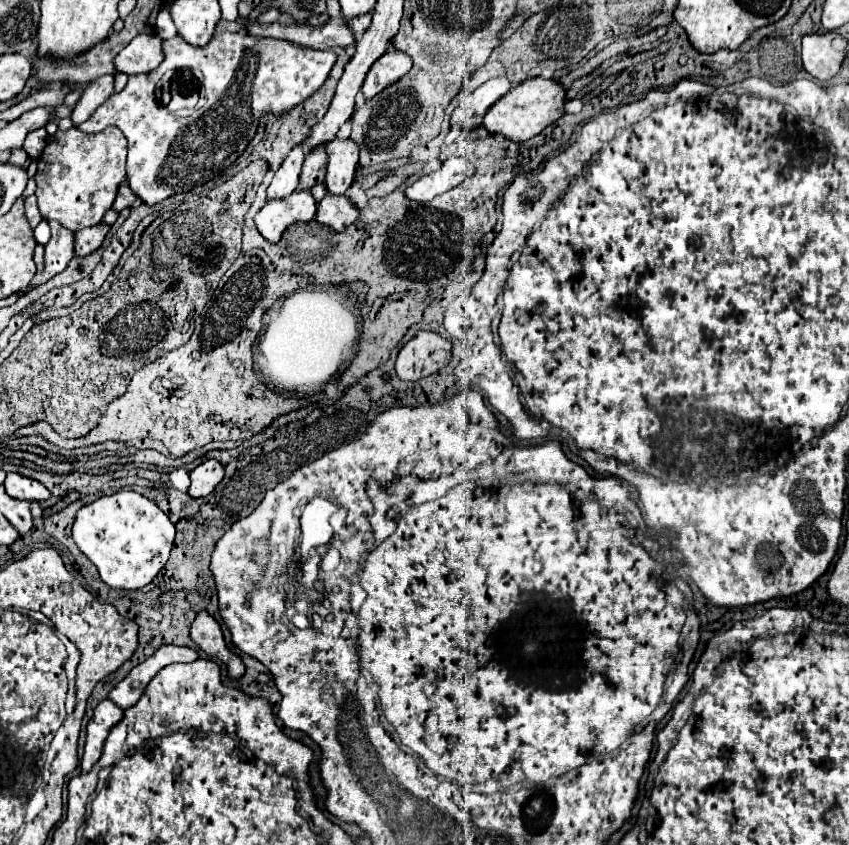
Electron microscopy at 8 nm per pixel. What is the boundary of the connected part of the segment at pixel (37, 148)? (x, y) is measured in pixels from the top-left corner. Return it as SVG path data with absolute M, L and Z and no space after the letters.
M40 128L30 132L24 141L23 148L27 154L33 158L39 158L45 146L49 142L49 136L45 128Z

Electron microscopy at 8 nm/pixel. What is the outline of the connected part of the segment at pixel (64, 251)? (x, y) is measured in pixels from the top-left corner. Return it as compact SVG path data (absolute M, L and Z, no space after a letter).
M47 220L51 226L51 240L45 244L45 256L43 256L43 270L35 272L33 280L29 282L27 288L19 290L19 294L25 294L29 290L33 290L35 286L45 284L47 280L51 280L55 274L63 272L67 268L67 262L75 256L73 254L73 232L63 230L63 226L59 226L55 220Z

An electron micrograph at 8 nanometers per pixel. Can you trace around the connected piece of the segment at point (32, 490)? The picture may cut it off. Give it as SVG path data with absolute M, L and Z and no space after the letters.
M7 474L3 486L5 486L5 492L11 498L17 498L17 500L43 502L43 500L47 500L51 496L49 490L41 482L31 480L31 478L25 478L21 474Z

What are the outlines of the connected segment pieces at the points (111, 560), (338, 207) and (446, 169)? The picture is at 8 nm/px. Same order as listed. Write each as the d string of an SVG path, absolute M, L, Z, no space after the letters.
M133 490L101 496L79 510L73 524L77 548L97 566L101 580L117 590L139 590L147 586L169 560L175 526L157 504Z
M327 194L317 204L315 220L323 226L333 228L335 232L343 232L349 224L353 224L357 220L357 216L359 216L359 210L351 204L351 200L347 196L331 198L331 194Z
M449 158L433 174L427 174L419 178L415 184L407 186L405 196L413 202L431 202L435 196L455 188L473 174L475 168L465 158Z

